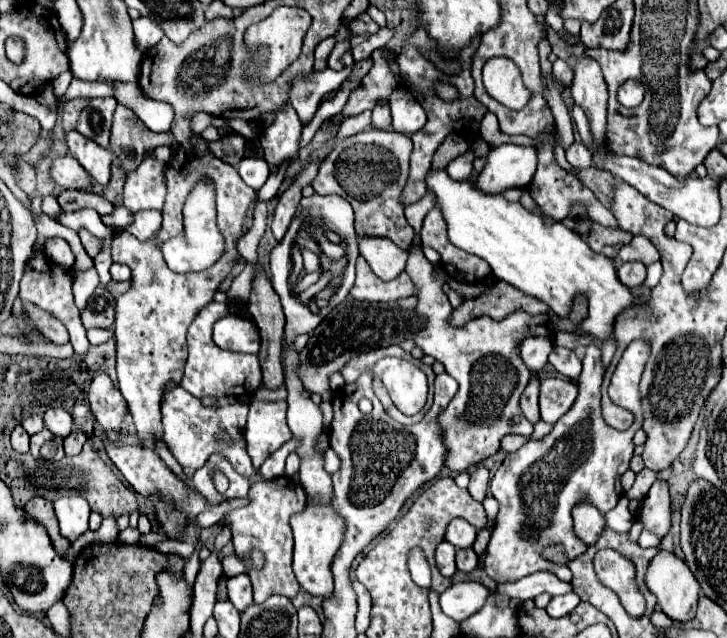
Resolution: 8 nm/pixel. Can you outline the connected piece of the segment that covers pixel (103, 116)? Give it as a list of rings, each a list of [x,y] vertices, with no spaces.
[[[94,98],[82,112],[78,120],[78,132],[96,144],[108,148],[112,114],[116,110],[116,100],[112,98]]]

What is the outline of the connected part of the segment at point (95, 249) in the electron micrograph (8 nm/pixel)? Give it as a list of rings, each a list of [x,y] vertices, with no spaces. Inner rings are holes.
[[[78,230],[78,236],[80,236],[80,242],[82,242],[82,246],[84,246],[84,250],[88,252],[88,256],[90,258],[94,258],[98,252],[100,252],[100,240],[98,238],[94,238],[88,230]]]

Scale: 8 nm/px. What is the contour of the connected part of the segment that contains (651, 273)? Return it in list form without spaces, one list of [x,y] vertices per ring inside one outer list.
[[[660,262],[650,264],[646,270],[648,270],[648,274],[646,274],[644,286],[646,286],[646,288],[654,288],[654,286],[660,282],[660,276],[662,276],[662,264],[660,264]]]

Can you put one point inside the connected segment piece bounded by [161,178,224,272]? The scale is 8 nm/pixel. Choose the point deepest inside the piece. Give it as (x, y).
(200, 245)

